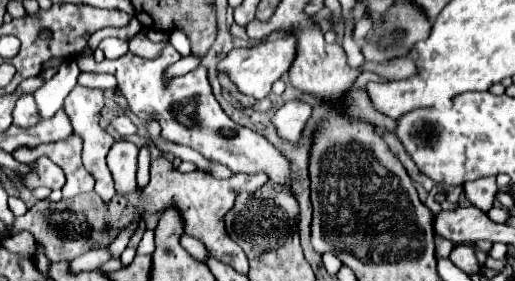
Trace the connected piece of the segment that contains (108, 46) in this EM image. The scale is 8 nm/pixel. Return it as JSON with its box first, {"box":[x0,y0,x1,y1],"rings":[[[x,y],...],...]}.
{"box":[98,38,128,58],"rings":[[[106,38],[100,42],[98,48],[104,52],[106,58],[118,58],[128,52],[128,42],[120,40],[120,38]]]}

